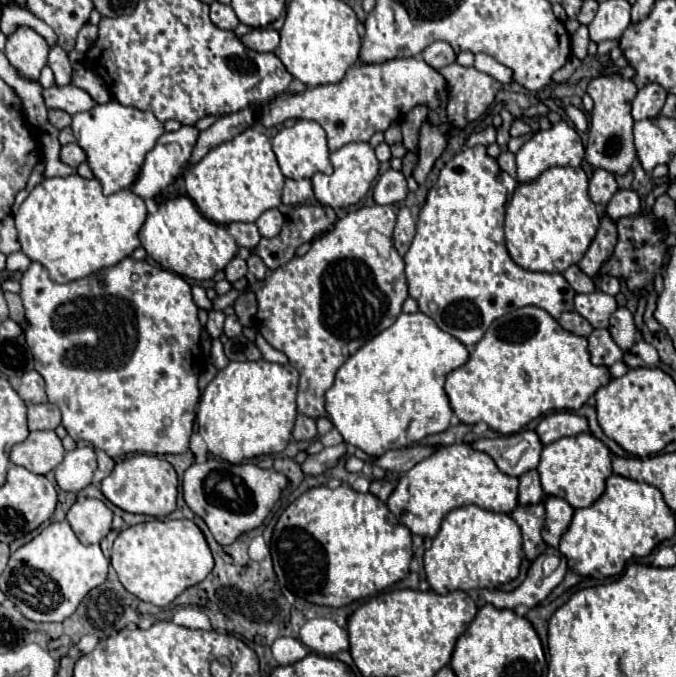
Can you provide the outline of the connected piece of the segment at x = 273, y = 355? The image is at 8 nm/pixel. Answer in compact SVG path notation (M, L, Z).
M260 333L256 334L255 343L262 352L262 358L264 360L279 364L288 363L287 356L283 352L280 352L279 350L276 350L270 346L270 344L264 340L264 337Z

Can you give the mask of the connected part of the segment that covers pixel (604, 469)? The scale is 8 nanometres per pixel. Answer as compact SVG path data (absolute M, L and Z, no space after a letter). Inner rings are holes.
M588 432L570 438L560 438L544 446L538 472L546 496L560 496L572 508L588 508L602 496L606 480L612 476L610 450Z

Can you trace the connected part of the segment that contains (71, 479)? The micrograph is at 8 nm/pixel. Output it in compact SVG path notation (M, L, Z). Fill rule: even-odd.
M92 446L66 452L64 460L56 468L56 482L66 492L80 492L92 480L96 470L96 452Z

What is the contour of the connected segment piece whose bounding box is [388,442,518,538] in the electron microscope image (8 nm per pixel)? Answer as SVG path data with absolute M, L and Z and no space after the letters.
M464 442L438 448L434 454L418 462L400 478L398 486L388 498L388 508L392 514L404 526L408 526L410 532L424 538L434 538L440 530L442 518L450 510L466 504L510 514L518 504L518 478L502 474L486 452L478 452Z

